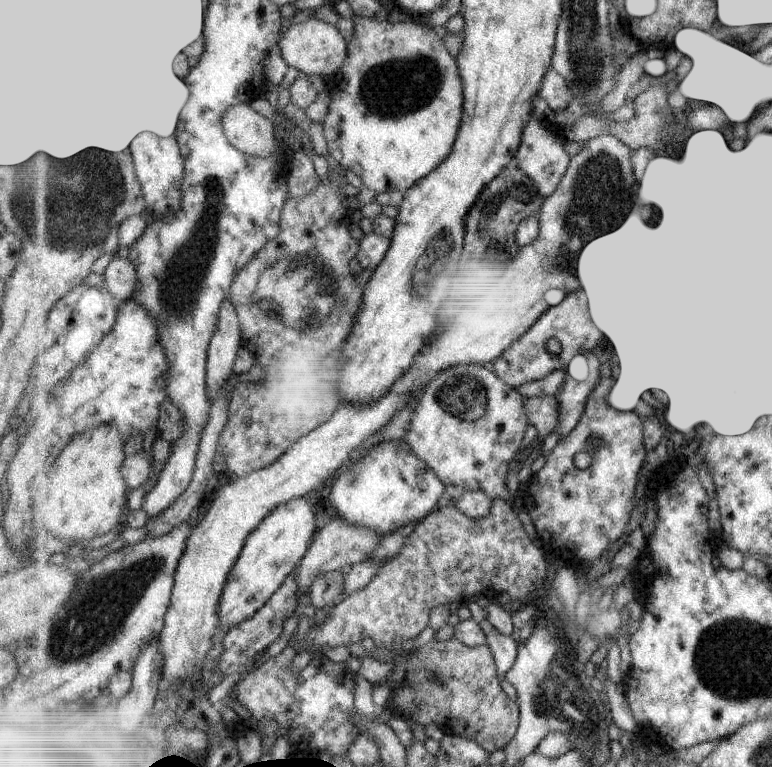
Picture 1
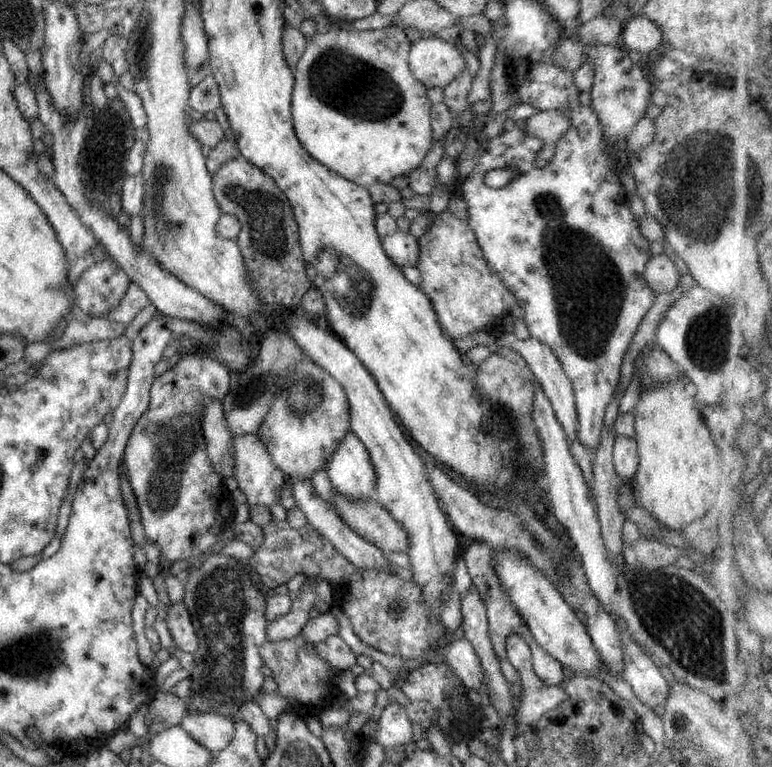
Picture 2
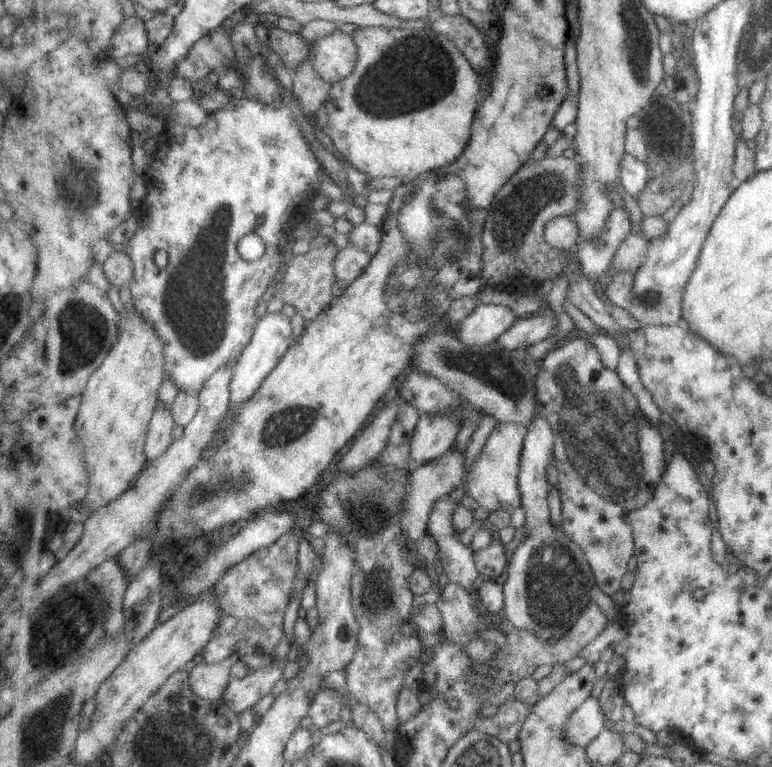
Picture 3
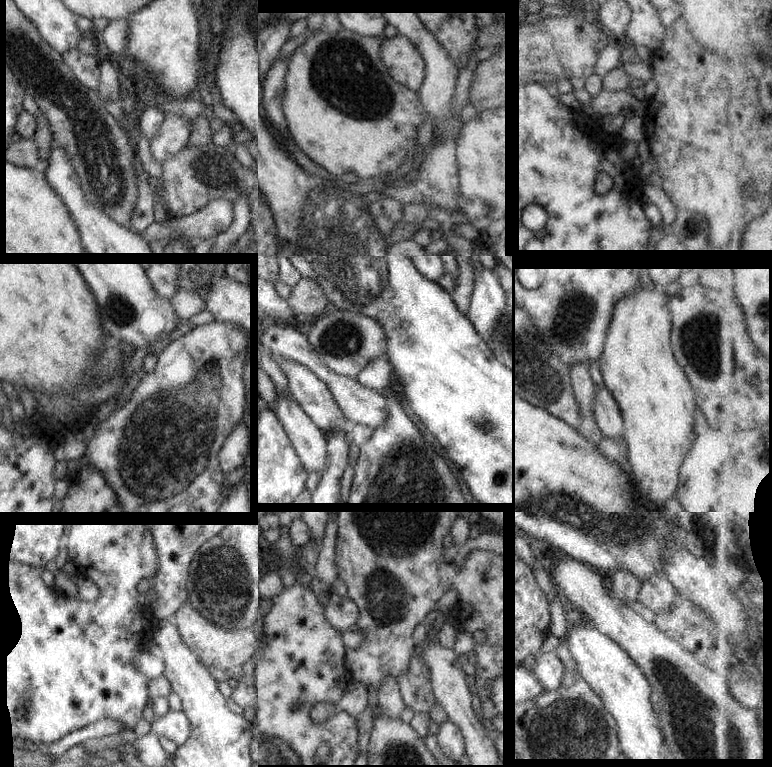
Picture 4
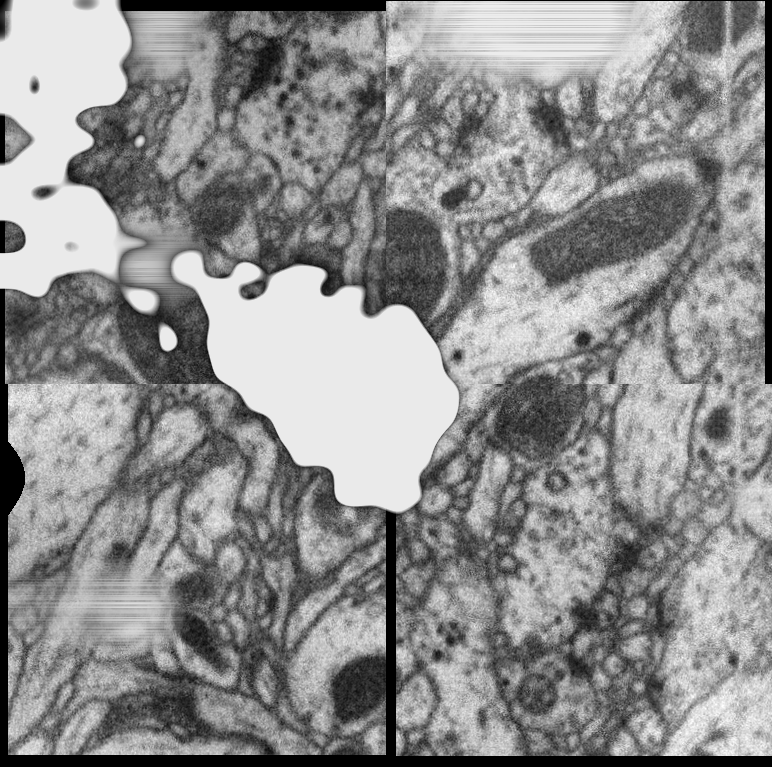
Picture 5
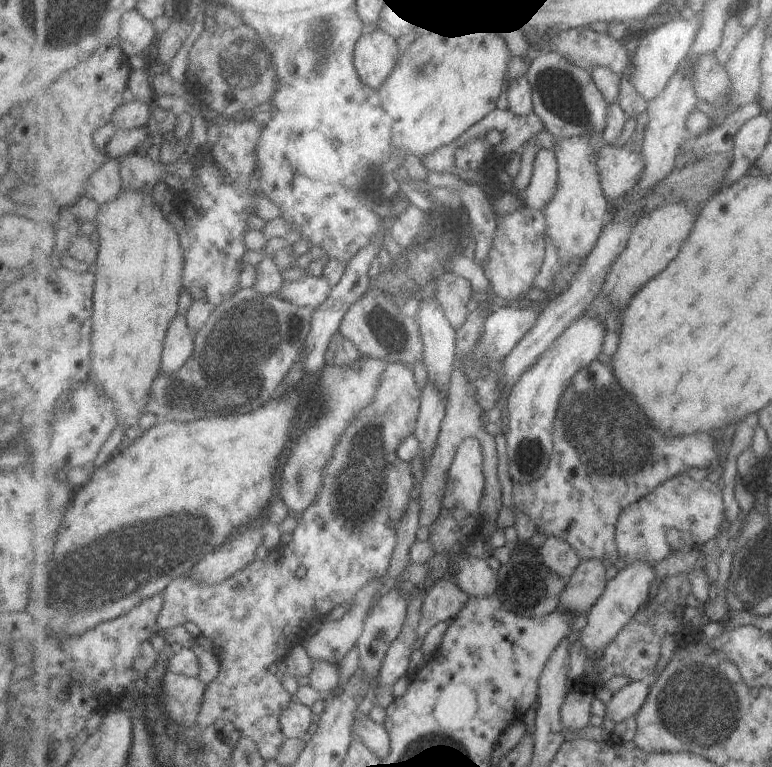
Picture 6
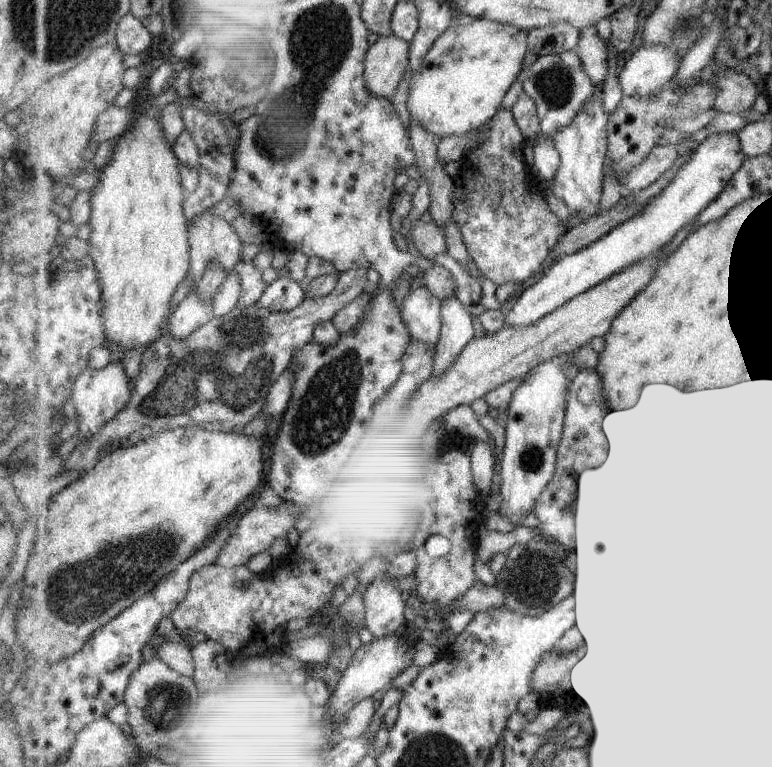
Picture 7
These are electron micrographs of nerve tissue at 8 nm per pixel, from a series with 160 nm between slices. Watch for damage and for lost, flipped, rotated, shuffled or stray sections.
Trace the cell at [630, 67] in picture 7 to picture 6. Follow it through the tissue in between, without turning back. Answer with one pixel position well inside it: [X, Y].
[661, 53]

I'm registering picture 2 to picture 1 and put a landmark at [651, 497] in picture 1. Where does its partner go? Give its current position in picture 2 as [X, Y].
[119, 499]

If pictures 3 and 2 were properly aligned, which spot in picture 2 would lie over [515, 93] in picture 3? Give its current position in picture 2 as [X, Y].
[253, 90]

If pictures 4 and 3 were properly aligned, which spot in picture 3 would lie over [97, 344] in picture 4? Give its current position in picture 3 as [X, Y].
[671, 341]

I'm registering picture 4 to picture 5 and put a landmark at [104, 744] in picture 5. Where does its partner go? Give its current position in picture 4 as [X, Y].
[104, 5]

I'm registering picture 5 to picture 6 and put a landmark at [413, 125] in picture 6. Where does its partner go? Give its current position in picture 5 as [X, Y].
[364, 629]

